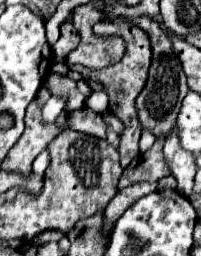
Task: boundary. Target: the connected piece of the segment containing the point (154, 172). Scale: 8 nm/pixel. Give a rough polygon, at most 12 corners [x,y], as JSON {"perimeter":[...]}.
{"perimeter":[[163,141],[133,159],[117,191],[141,181],[171,175],[163,157]]}

